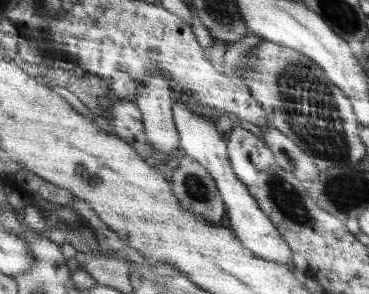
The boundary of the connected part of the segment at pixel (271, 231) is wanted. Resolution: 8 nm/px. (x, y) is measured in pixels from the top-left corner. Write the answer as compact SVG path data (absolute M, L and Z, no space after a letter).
M179 94L173 96L172 113L180 138L179 145L184 149L184 153L190 155L192 159L196 159L198 163L202 163L219 187L220 195L228 209L228 219L226 220L228 227L239 236L239 239L248 248L260 256L260 259L270 259L274 263L284 263L288 266L288 259L292 258L293 254L291 246L283 238L279 228L272 223L267 212L259 206L258 200L251 195L247 185L235 174L231 161L228 161L228 157L226 157L226 143L216 133L212 121L198 114L192 115L190 109L186 105L182 105L182 96Z

